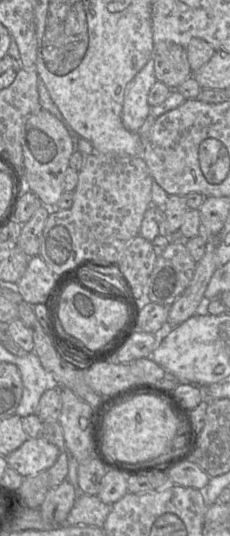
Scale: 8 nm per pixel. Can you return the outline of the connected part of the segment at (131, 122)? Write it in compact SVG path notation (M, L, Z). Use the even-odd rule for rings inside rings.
M151 58L125 89L122 122L127 130L137 133L150 114L148 93L156 81Z

